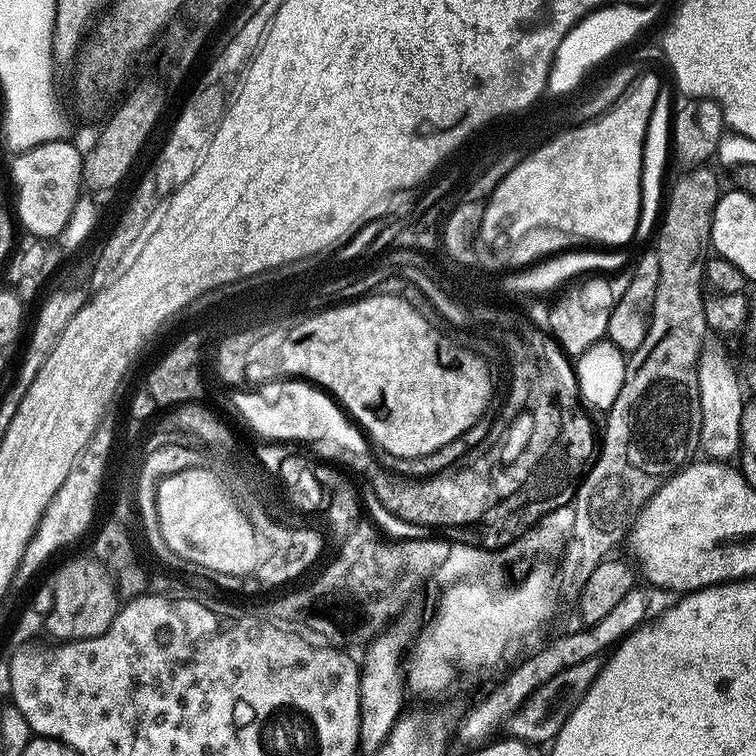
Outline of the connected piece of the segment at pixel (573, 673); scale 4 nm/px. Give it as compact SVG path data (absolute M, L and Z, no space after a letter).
M595 656L586 658L586 662L578 662L578 666L570 666L566 670L554 674L554 678L550 678L550 682L538 686L534 690L534 694L530 694L518 706L516 712L509 717L506 721L506 728L512 731L509 733L515 739L525 740L527 744L533 746L544 746L555 740L558 730L562 730L566 718L570 718L570 714L576 709L578 702L586 694L586 690L590 690L590 686L598 678L601 667L601 657Z

